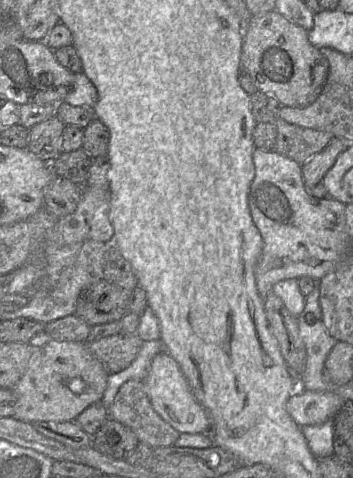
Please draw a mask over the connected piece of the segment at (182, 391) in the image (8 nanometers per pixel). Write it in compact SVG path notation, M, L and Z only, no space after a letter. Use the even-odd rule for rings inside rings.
M166 351L153 358L143 384L154 410L180 433L207 433L211 429L207 412L194 397L179 364Z

